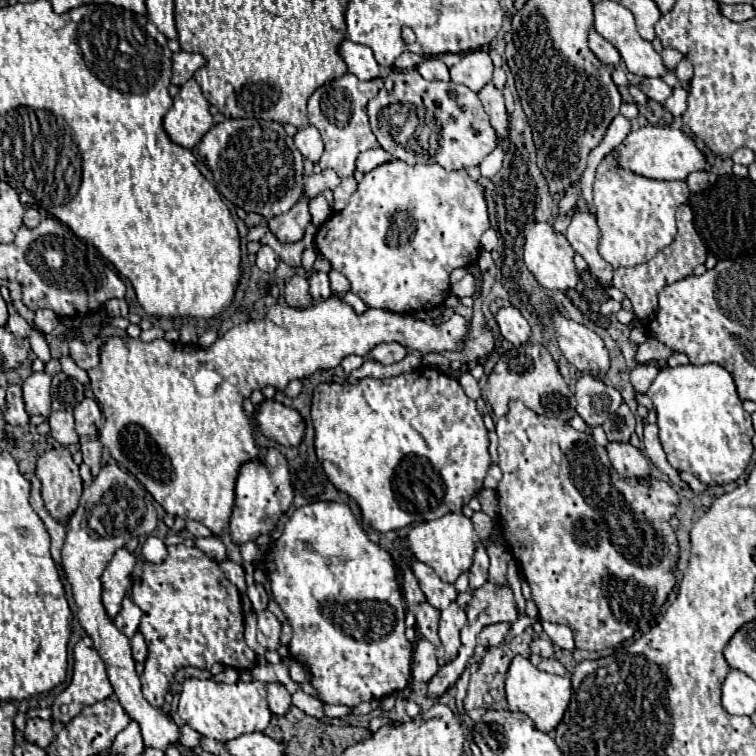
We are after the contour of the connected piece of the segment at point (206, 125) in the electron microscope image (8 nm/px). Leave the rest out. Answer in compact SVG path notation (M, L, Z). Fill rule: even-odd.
M189 78L173 98L173 106L163 118L163 128L175 144L193 148L211 126L213 116L209 112L209 102L203 98L199 84Z

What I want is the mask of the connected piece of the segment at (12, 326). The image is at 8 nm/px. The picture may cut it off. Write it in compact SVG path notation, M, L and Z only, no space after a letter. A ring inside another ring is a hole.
M19 314L9 316L7 330L11 330L11 332L15 334L15 338L19 338L19 340L29 338L29 334L31 334L31 326L29 326L29 324L27 324L27 320L25 320L25 318L21 318Z

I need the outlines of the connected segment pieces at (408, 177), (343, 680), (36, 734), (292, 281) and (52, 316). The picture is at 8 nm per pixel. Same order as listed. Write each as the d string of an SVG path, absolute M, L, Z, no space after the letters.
M393 160L365 174L349 204L341 212L333 212L321 224L321 230L317 228L315 244L319 254L331 262L333 270L341 272L349 280L351 292L367 306L413 314L445 302L449 296L451 270L459 266L467 268L477 262L479 238L487 228L489 216L483 188L479 188L479 184L473 182L465 170L447 172L439 164L409 166L401 160Z
M313 502L313 504L297 508L293 512L293 516L289 518L289 522L285 524L283 534L269 546L269 550L265 554L265 566L267 566L269 578L271 578L273 598L281 606L281 610L287 616L287 622L293 628L293 638L289 642L289 654L291 654L293 660L297 660L305 668L309 668L311 684L315 686L321 702L325 702L325 704L357 706L357 704L367 702L367 700L381 700L383 696L389 696L391 692L403 690L407 686L409 676L411 676L413 646L405 638L405 598L403 598L399 582L397 582L397 568L395 568L391 556L367 538L367 534L363 532L363 528L355 520L355 516L353 516L353 512L351 512L351 508L347 504L339 504L339 502Z
M31 718L27 720L27 728L25 728L25 740L37 744L39 748L49 748L49 744L53 742L53 730L51 730L51 720L41 720L41 718Z
M301 274L285 280L285 302L293 308L307 308L311 304L309 296L309 280Z
M37 310L35 312L35 324L37 324L37 328L41 332L49 334L49 332L53 332L53 328L57 328L59 316L55 312L51 312L51 310Z

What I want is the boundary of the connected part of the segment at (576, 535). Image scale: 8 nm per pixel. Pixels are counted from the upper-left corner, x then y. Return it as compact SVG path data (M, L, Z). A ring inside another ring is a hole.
M511 402L509 404L509 412L505 416L501 416L497 422L497 436L499 436L499 468L503 472L503 478L497 486L497 496L499 496L499 526L501 526L501 536L505 540L507 550L511 552L511 556L519 562L521 572L531 588L531 596L533 602L539 610L539 618L543 622L553 622L553 624L565 624L573 630L575 634L575 646L579 650L605 650L611 648L615 644L625 642L627 638L631 638L637 630L645 632L655 624L655 618L661 610L661 606L665 604L669 592L675 586L675 576L673 576L673 568L677 566L679 560L679 544L677 544L677 534L671 528L669 520L671 516L677 512L679 506L679 496L677 492L663 480L657 480L653 476L647 478L619 478L617 470L611 466L609 458L607 458L607 450L603 446L599 446L591 434L587 432L577 432L573 430L569 424L565 424L559 418L547 418L541 414L535 414L531 408L527 408L523 402Z

